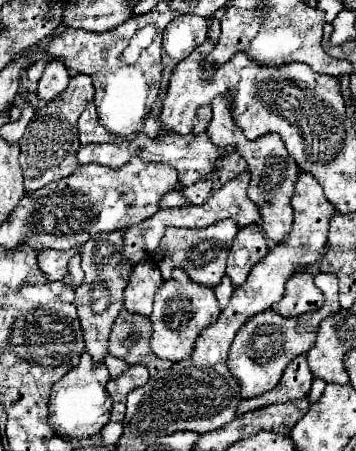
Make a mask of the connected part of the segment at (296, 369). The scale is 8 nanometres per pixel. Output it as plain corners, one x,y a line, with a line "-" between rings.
301,355
301,357
297,357
297,361
289,363
289,369
285,369
285,373
283,373
283,377
275,389
271,389
269,393
263,393
261,397
243,399
237,407
237,415
265,407
265,405
271,405
271,403
279,403
279,401
303,399
309,395
311,383
313,383
313,375
307,367
307,357

